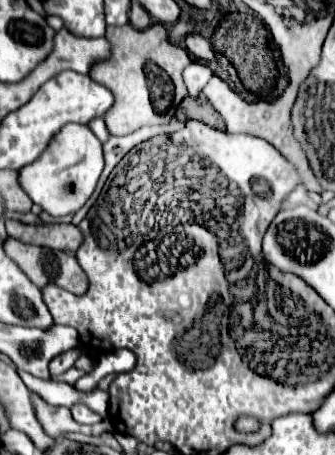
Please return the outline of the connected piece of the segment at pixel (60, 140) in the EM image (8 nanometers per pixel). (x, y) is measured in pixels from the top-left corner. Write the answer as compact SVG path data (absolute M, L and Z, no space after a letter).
M69 123L65 125L65 129L61 129L61 133L57 133L57 137L53 137L49 149L45 149L45 153L41 153L41 157L33 161L33 165L25 165L25 169L19 169L19 181L21 189L25 189L33 203L41 205L43 211L53 217L63 217L67 213L79 211L85 205L85 201L95 191L101 171L101 141L87 125Z

